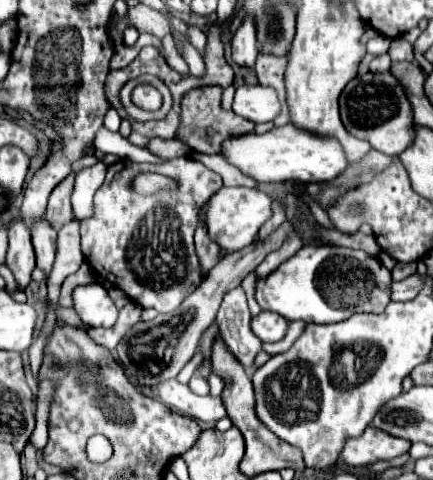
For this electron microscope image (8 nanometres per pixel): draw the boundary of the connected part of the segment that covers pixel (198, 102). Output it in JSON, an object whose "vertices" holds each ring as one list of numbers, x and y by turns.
{"vertices":[[208,86,200,90,190,90,182,98,182,124,180,124,180,140,186,142,192,150,202,154,220,154,222,144,230,138,238,138,254,132,254,122,236,116,234,112,226,112,220,108,222,90,218,86]]}

